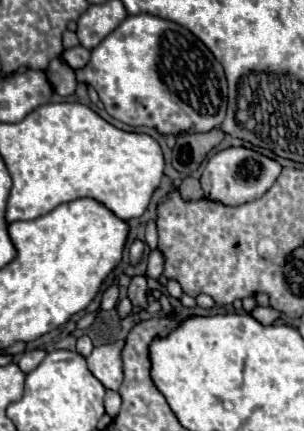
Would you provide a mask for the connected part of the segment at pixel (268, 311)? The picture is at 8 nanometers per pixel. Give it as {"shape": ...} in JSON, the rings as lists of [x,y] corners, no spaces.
{"shape":[[[255,307],[255,311],[251,313],[261,325],[271,325],[275,321],[275,317],[279,317],[279,311],[271,309],[271,307]]]}

